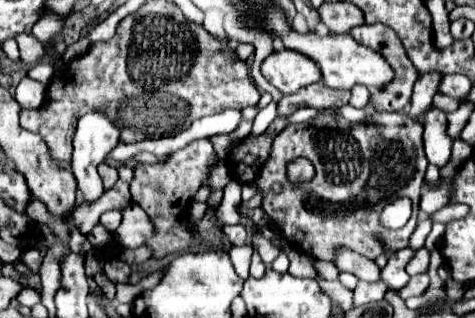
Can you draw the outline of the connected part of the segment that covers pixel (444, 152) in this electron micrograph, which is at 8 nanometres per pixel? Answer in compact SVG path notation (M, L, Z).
M431 107L423 117L423 141L425 141L425 155L431 165L443 169L451 159L451 145L453 139L447 133L445 114L437 107Z

